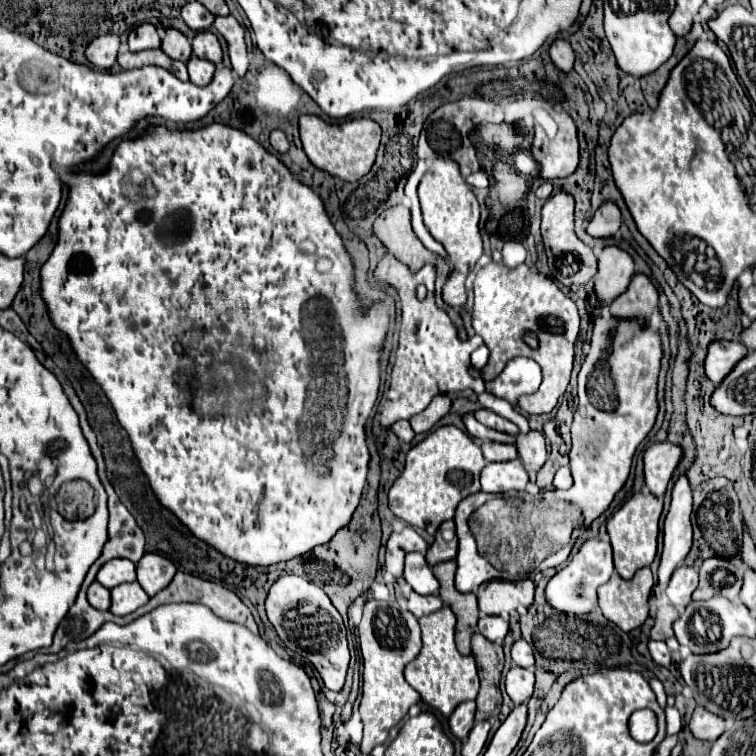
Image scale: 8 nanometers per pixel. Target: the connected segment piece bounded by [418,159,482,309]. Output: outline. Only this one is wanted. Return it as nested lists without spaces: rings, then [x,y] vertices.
[[[434,159],[418,185],[418,197],[420,197],[426,229],[432,233],[432,237],[438,243],[444,245],[444,249],[450,255],[450,275],[448,281],[444,283],[442,297],[450,307],[460,309],[466,303],[464,281],[470,269],[474,267],[474,263],[482,255],[482,235],[478,229],[480,207],[476,195],[462,179],[458,163],[452,163],[452,159]]]

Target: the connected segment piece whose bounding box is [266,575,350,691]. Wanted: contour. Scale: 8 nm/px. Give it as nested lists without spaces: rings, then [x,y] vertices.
[[[298,575],[280,577],[270,587],[270,593],[266,599],[266,613],[278,637],[282,639],[282,643],[290,651],[302,655],[308,663],[312,663],[330,691],[340,691],[344,685],[348,663],[350,663],[346,625],[340,613],[336,611],[336,607],[330,603],[324,589],[320,589],[318,585]]]

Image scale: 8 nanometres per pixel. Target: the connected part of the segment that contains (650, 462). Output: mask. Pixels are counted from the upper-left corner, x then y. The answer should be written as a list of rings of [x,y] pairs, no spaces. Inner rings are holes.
[[[670,441],[654,443],[644,453],[644,477],[646,487],[656,495],[658,499],[664,497],[668,481],[672,479],[672,473],[682,457],[682,449]]]

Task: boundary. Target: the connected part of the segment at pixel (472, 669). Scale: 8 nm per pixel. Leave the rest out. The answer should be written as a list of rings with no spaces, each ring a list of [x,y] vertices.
[[[442,607],[430,615],[424,615],[418,619],[422,627],[422,651],[420,655],[406,665],[404,677],[406,681],[420,693],[422,701],[434,709],[438,709],[442,715],[450,715],[456,705],[476,699],[480,688],[477,665],[472,657],[464,657],[454,643],[454,627],[456,617],[450,607]]]

